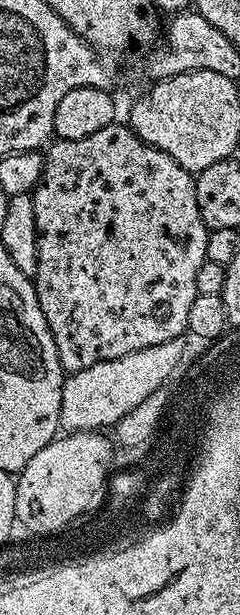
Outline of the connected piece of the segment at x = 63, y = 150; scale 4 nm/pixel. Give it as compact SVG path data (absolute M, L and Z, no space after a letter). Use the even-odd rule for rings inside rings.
M121 121L112 123L107 129L99 129L99 133L91 133L91 137L57 139L48 151L44 156L45 172L41 174L41 182L32 192L33 212L37 222L35 286L39 305L43 309L43 317L47 317L47 325L53 334L62 371L72 373L91 369L91 365L99 365L101 361L115 361L115 357L127 357L127 353L135 353L139 349L151 349L151 345L163 345L163 341L171 341L175 337L185 335L189 331L191 305L199 294L197 278L200 267L207 262L205 254L210 232L210 228L205 226L199 213L194 176L187 169L183 169L179 161L141 140L132 127Z

